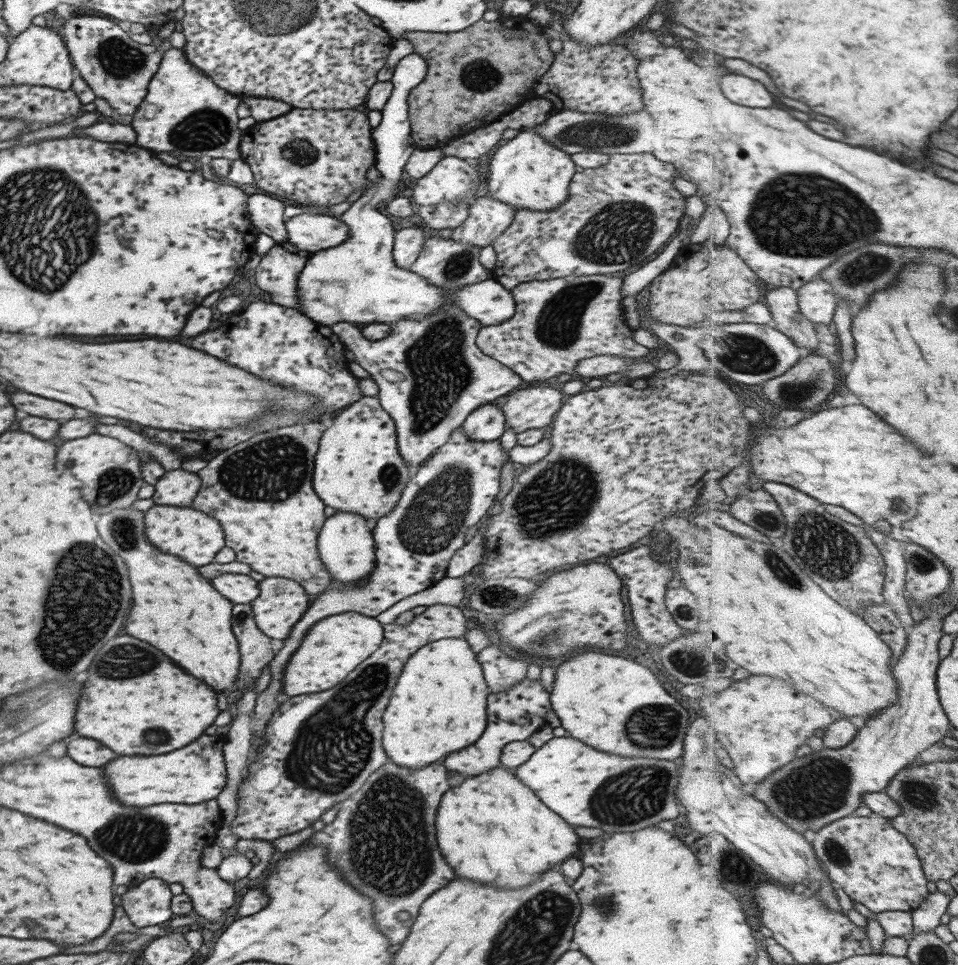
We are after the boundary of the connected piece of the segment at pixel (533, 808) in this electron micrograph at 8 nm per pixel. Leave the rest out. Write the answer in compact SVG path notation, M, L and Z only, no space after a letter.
M493 768L491 772L465 778L459 786L443 792L435 813L435 830L437 848L443 860L451 866L455 878L467 878L477 884L505 890L517 890L537 882L541 878L539 874L545 870L560 865L569 856L577 857L582 842L570 824L546 808L531 788L521 784L515 774L509 774L503 768Z

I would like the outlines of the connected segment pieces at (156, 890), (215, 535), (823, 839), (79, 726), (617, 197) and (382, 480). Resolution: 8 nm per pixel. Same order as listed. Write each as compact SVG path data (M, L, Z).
M147 879L129 887L121 895L121 905L129 922L137 928L166 924L173 917L170 910L169 884L159 879Z
M155 504L143 513L143 526L145 540L151 546L155 546L157 550L165 554L173 554L179 560L195 568L213 563L215 554L225 544L221 524L215 518L195 510L192 506L179 508L179 506L157 506Z
M850 815L820 829L813 845L830 880L851 900L865 904L875 914L895 910L912 912L930 895L918 849L886 817Z
M115 636L95 654L89 664L89 676L79 692L77 708L73 714L73 730L79 736L93 738L113 750L115 754L163 754L193 742L213 718L219 714L215 694L193 676L187 676L181 668L173 666L167 656L157 648L135 640L131 636Z
M650 152L609 155L609 160L603 166L575 172L569 182L567 199L557 209L547 212L533 212L524 209L514 211L511 225L499 237L495 238L493 244L491 244L493 251L495 251L495 267L489 271L491 278L495 279L503 288L509 291L511 288L515 288L517 284L531 282L531 280L549 280L569 275L589 276L611 274L611 272L621 273L621 270L628 269L633 264L639 264L639 262L647 260L653 252L657 252L665 242L669 241L669 238L677 232L684 220L684 197L682 193L673 188L675 184L674 176L675 168L669 163L657 160Z
M361 396L321 434L319 450L313 464L311 488L325 506L337 512L359 514L366 520L381 518L393 510L401 490L407 486L412 474L407 463L397 452L395 428L387 412L381 410L378 397Z

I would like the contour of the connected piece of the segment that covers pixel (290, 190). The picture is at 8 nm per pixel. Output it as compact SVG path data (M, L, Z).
M290 108L269 121L253 123L241 131L240 159L253 175L253 184L275 198L295 200L299 205L325 206L346 202L355 190L363 192L369 185L367 168L375 164L366 114L354 109Z

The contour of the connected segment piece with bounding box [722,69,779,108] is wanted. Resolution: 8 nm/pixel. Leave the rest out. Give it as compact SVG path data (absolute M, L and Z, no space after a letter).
M728 69L724 72L722 90L729 100L733 100L735 104L743 104L743 106L769 108L779 104L773 100L773 94L761 82L735 74Z

